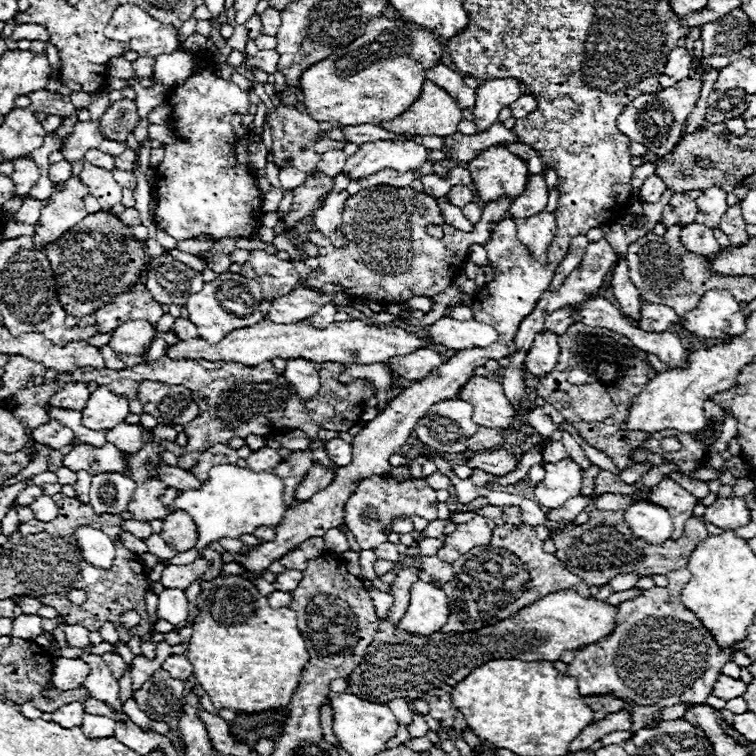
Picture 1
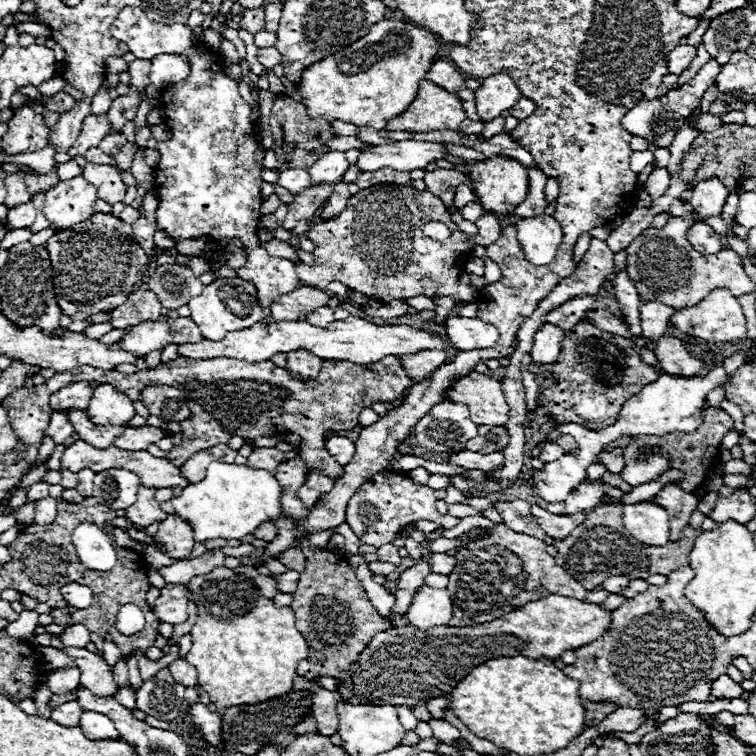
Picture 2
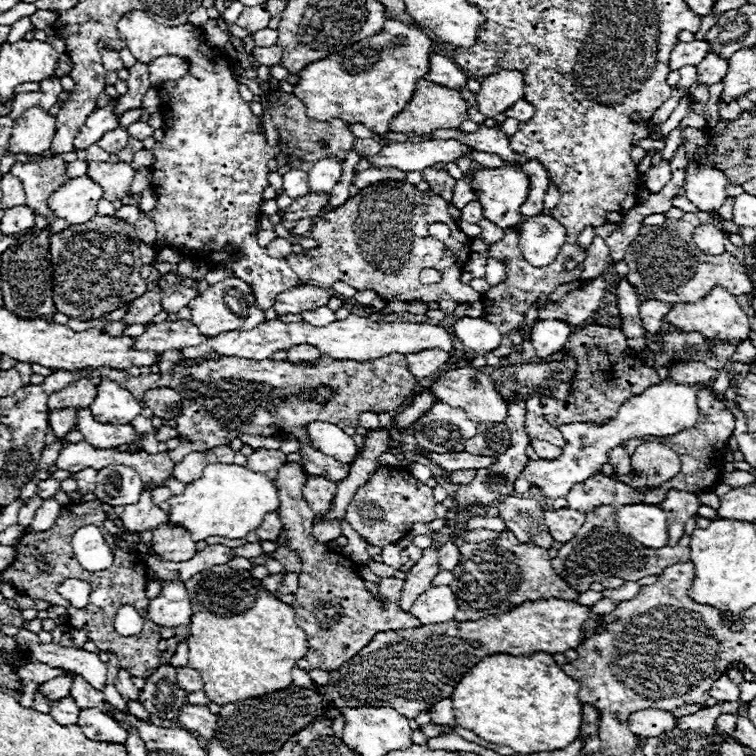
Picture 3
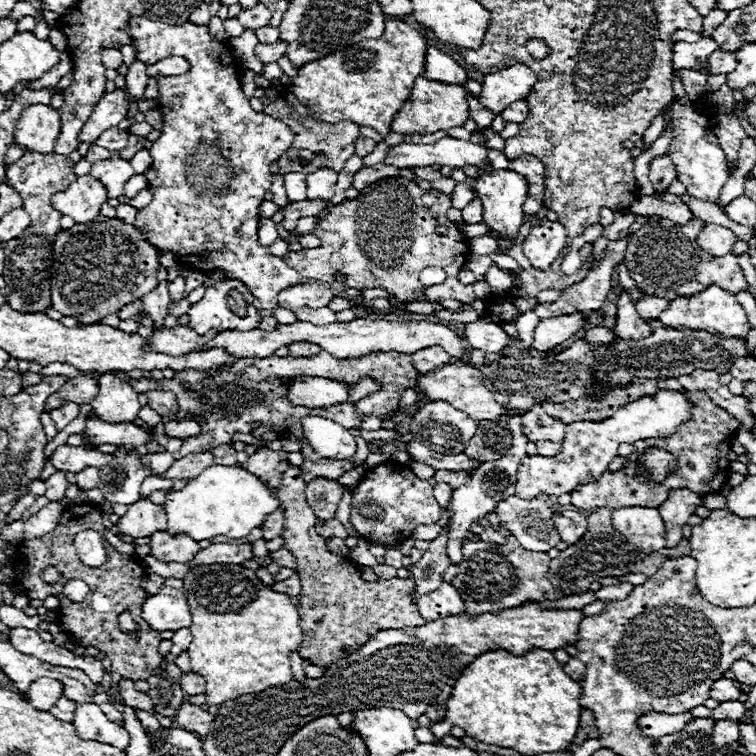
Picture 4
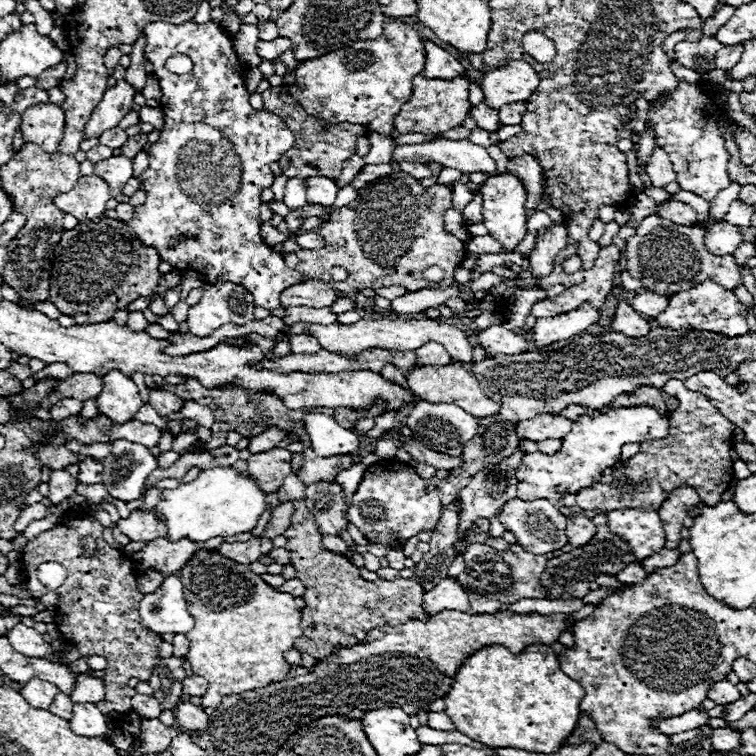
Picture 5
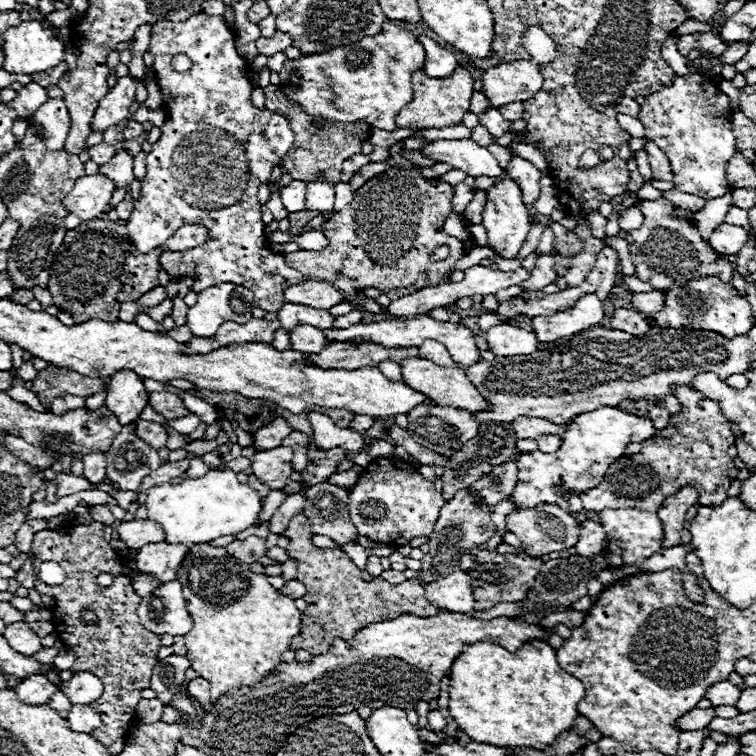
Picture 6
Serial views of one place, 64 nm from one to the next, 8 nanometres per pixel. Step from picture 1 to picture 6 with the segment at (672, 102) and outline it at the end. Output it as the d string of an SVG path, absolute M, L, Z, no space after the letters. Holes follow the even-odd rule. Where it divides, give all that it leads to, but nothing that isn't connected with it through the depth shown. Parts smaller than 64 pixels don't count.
M736 42L728 46L728 52L724 52L724 56L720 56L722 64L736 64L738 60L744 58L744 54L748 52L748 42Z

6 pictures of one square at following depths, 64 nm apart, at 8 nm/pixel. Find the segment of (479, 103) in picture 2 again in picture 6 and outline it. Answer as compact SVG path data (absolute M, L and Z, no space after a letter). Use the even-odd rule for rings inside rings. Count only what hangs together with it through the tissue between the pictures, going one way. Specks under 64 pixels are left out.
M512 60L506 64L498 64L484 72L484 94L494 108L524 102L532 98L542 88L542 74L536 62L528 60Z

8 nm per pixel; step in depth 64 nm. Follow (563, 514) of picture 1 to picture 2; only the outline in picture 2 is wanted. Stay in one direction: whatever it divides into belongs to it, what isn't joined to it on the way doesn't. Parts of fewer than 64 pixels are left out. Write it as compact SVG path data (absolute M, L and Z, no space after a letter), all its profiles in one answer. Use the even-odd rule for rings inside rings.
M594 480L594 482L582 482L578 484L566 498L566 514L576 514L576 512L582 512L582 510L592 510L596 508L604 496L608 496L612 502L622 502L622 496L626 492L620 490L620 488L614 488L614 486L608 486L604 484L602 480Z

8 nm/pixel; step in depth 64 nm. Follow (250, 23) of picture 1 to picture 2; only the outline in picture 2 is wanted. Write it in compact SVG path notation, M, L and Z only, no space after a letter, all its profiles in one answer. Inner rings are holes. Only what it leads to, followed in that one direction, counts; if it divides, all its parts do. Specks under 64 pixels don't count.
M254 8L254 10L244 10L242 20L238 24L240 28L256 34L260 30L264 30L264 10L262 8Z

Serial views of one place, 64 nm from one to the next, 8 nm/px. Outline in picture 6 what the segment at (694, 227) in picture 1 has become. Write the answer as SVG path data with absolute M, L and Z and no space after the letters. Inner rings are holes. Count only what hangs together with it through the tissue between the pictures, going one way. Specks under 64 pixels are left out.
M720 224L710 238L710 246L720 254L736 254L746 246L746 242L748 230L736 228L732 224Z

